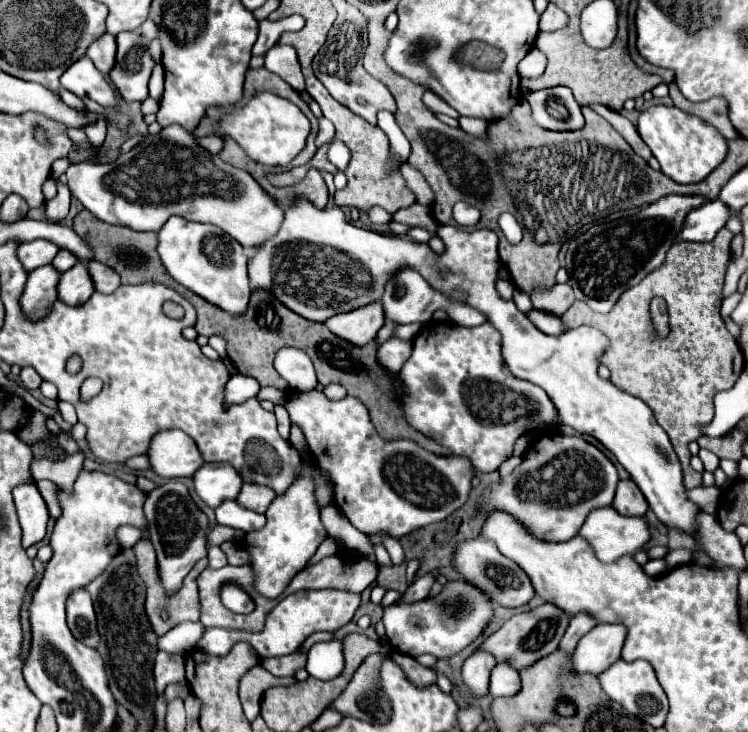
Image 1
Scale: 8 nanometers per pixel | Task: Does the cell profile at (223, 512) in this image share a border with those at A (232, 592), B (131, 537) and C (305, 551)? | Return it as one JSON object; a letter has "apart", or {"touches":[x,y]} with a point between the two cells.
{"A":"apart","B":"apart","C":{"touches":[261,526]}}

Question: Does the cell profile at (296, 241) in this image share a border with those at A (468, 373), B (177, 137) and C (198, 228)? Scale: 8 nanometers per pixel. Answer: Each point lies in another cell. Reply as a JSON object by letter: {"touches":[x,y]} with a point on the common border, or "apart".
{"A":{"touches":[520,377]},"B":{"touches":[278,229]},"C":{"touches":[248,272]}}

